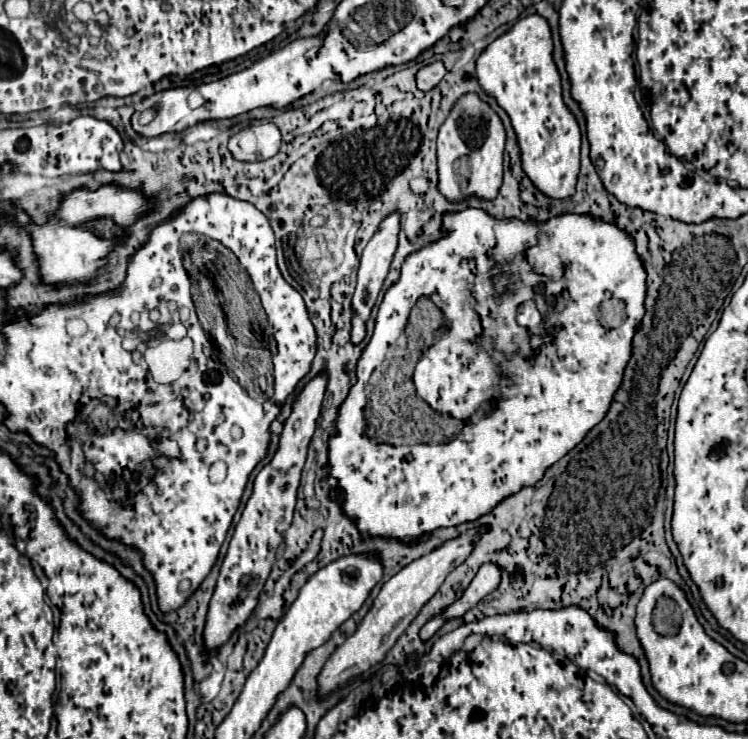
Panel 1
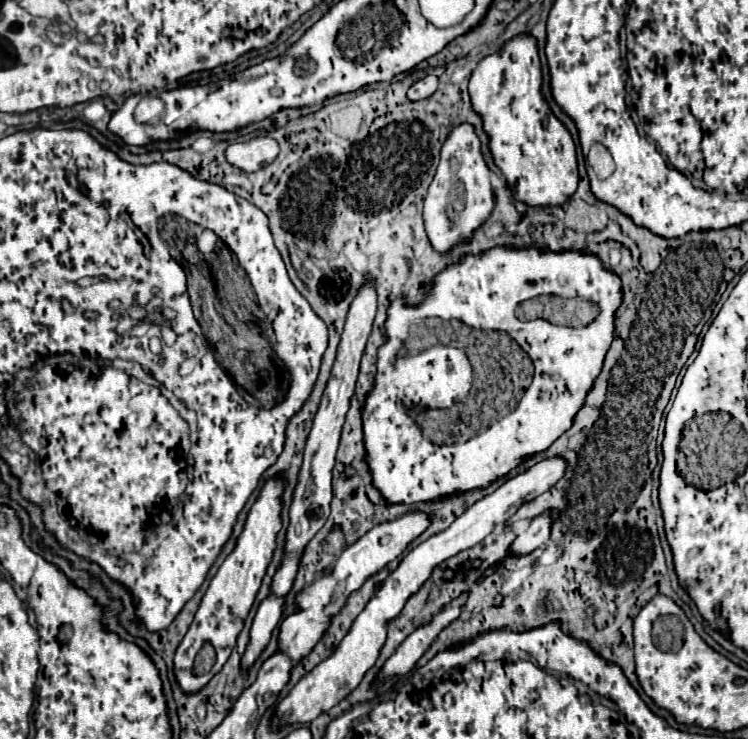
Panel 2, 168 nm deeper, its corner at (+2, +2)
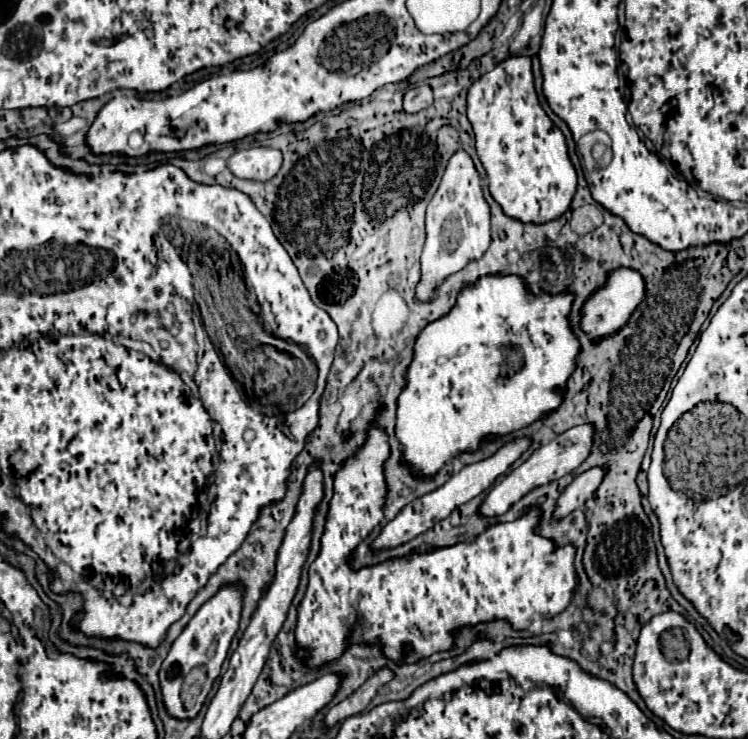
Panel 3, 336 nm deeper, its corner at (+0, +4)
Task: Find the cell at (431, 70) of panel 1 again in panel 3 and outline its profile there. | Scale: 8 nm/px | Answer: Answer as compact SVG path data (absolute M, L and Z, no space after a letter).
M417 85L407 89L403 99L403 109L407 113L417 113L433 103L433 89L429 85Z

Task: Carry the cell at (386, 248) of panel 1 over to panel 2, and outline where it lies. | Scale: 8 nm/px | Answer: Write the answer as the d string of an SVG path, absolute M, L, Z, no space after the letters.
M367 285L359 291L359 295L355 297L355 301L351 303L349 315L347 315L347 323L345 323L345 331L341 335L341 345L339 345L339 353L331 371L331 377L327 381L327 389L323 393L319 411L315 413L315 421L313 421L313 429L307 437L305 443L305 451L303 451L303 465L299 471L299 481L297 487L293 491L293 503L289 507L289 527L287 527L287 535L285 535L285 549L283 549L283 559L277 567L277 573L273 575L271 581L271 593L259 603L257 613L253 617L253 625L249 631L249 645L241 657L241 671L243 675L247 675L247 671L253 667L253 663L257 661L257 657L265 651L265 647L271 641L273 629L279 625L281 615L283 615L283 607L285 607L285 597L289 595L293 583L295 583L295 575L299 569L299 561L301 555L307 547L307 543L315 537L315 533L325 525L325 519L329 517L329 503L333 497L333 489L331 489L331 471L335 465L335 453L339 447L339 435L341 435L341 427L345 423L345 413L349 409L349 399L355 391L355 381L357 381L357 373L359 373L359 361L361 355L365 351L365 343L367 337L371 333L371 325L373 325L373 317L377 311L377 295L375 291Z

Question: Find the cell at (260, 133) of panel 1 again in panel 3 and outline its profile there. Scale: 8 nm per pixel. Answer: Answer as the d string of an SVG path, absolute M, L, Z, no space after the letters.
M271 147L241 149L241 151L235 151L227 161L235 177L253 179L253 181L269 181L271 177L275 177L281 163L283 163L281 151Z

